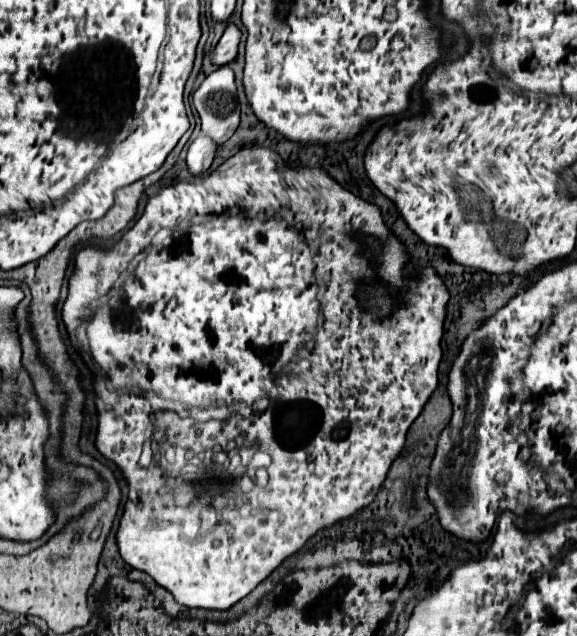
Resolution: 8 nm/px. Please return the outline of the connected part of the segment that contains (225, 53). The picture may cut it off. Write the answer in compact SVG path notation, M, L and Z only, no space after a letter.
M229 24L215 48L215 56L213 56L213 64L217 66L225 66L229 64L235 56L237 56L237 46L241 40L241 30L235 24Z

